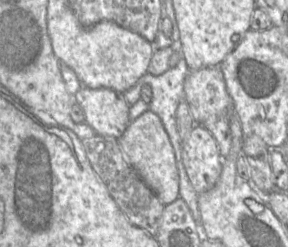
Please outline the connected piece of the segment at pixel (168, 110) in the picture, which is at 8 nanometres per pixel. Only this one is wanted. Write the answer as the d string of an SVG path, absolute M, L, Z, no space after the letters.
M185 59L169 68L161 75L144 74L123 95L131 106L141 99L141 88L148 85L152 91L149 110L161 119L173 146L176 162L182 161L181 137L176 123L176 111L181 101L185 101L184 81L189 74Z

